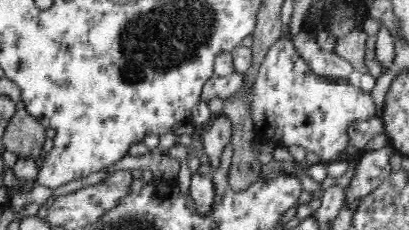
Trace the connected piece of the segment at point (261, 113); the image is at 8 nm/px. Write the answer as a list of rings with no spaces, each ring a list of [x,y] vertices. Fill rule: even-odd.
[[[281,38],[272,46],[253,75],[246,71],[234,71],[226,76],[215,74],[206,84],[202,98],[206,103],[219,100],[226,105],[240,102],[242,94],[247,100],[247,113],[256,137],[262,135],[268,141],[288,148],[302,146],[329,163],[348,152],[350,126],[358,120],[375,116],[375,105],[370,95],[348,83],[334,84],[318,76],[300,51],[295,50],[291,38]]]

